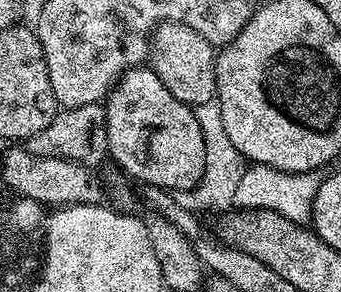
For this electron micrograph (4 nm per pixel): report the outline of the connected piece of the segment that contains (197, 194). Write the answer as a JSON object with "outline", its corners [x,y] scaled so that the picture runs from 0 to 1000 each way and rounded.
{"outline":[[[639,346],[598,349],[595,360],[572,366],[569,380],[595,469],[595,599],[589,599],[578,637],[563,651],[510,658],[504,664],[507,685],[528,712],[569,729],[592,729],[589,723],[607,716],[654,723],[683,699],[692,644],[701,634],[704,610],[713,606],[724,551],[689,510],[689,497],[677,493],[677,476],[666,466],[666,449],[654,432],[651,366]]]}

